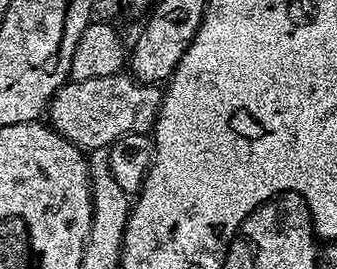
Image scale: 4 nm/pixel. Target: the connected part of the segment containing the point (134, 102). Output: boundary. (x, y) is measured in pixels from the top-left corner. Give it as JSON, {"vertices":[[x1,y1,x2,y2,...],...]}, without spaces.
{"vertices":[[120,72,84,81,70,80,50,99,48,120,58,134,83,150,96,152,107,149,122,135,149,133,158,117,162,95,157,85,141,83]]}

